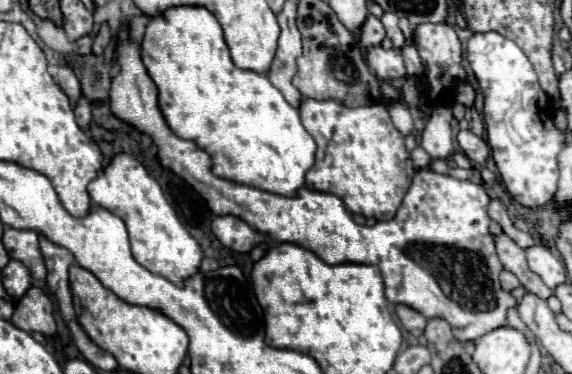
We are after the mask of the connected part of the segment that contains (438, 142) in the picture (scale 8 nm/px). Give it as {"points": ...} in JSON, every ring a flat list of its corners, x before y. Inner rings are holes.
{"points":[[439,106,433,110,431,120,421,134,421,146,431,156,431,160,445,160,453,152,453,132,449,124,451,120,453,114,449,106]]}

